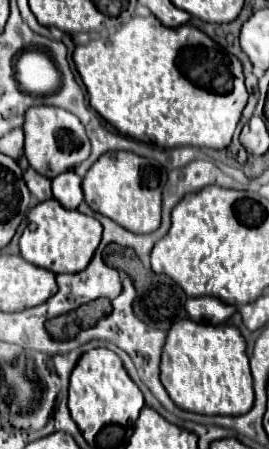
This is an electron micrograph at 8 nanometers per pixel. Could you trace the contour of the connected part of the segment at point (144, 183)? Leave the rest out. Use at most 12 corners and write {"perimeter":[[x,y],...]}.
{"perimeter":[[107,152],[83,178],[85,202],[125,230],[161,224],[167,170]]}

